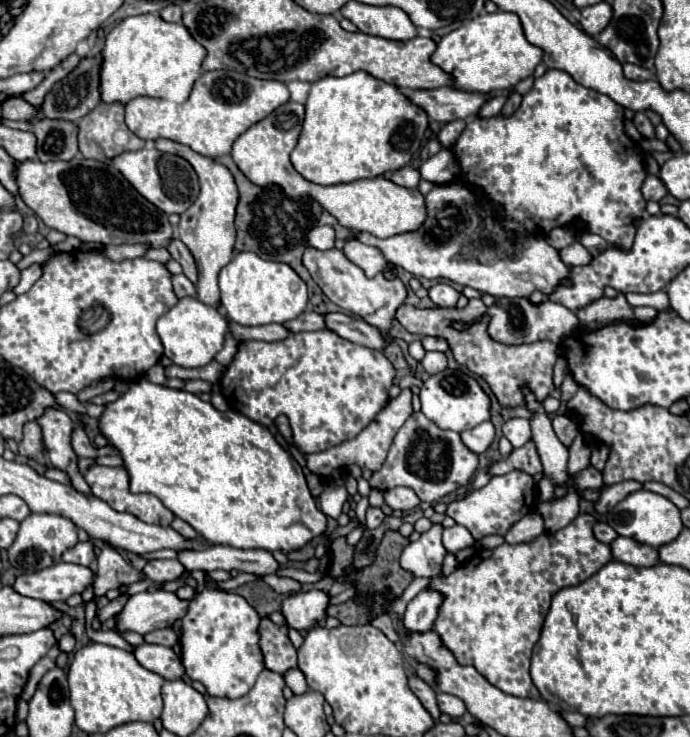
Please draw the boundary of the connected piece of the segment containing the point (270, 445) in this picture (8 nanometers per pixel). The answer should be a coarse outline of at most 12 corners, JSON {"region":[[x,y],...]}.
{"region":[[142,377],[104,405],[130,491],[212,545],[326,529],[266,427]]}

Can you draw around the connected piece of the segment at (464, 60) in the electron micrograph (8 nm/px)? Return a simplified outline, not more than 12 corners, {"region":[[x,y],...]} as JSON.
{"region":[[510,11],[444,35],[432,61],[458,89],[514,89],[544,51]]}

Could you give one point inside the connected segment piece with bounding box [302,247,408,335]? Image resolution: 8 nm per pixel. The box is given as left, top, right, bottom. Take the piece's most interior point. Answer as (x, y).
(375, 300)

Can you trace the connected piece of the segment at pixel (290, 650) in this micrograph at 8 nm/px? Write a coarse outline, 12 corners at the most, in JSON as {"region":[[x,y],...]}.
{"region":[[268,617],[260,623],[260,647],[270,671],[296,667],[288,629]]}

